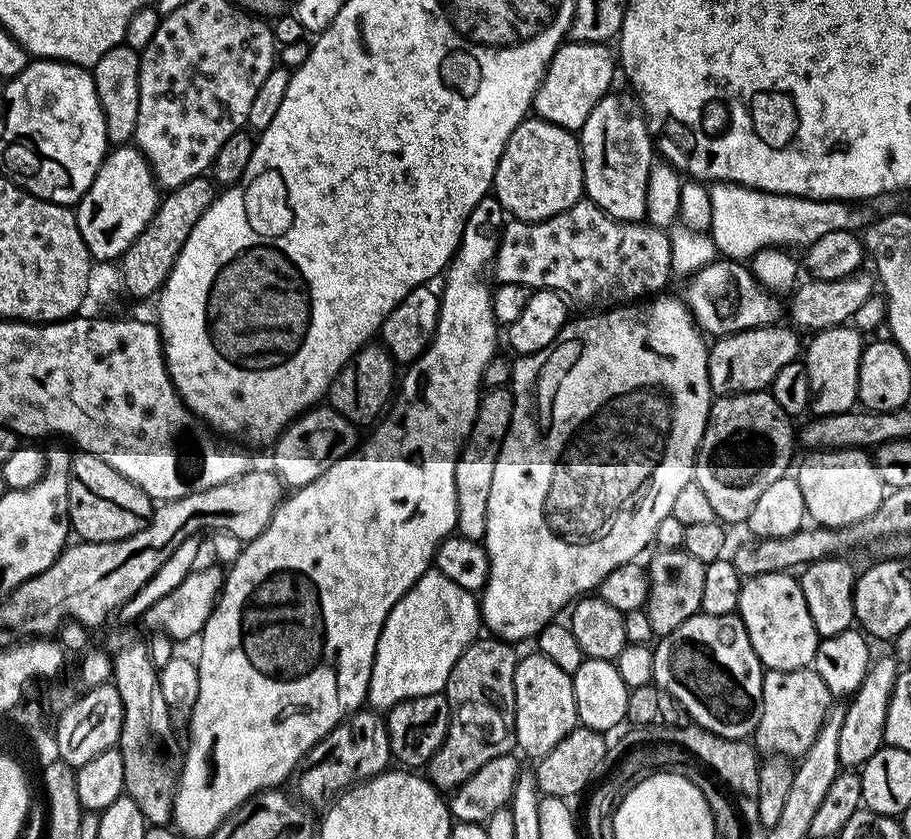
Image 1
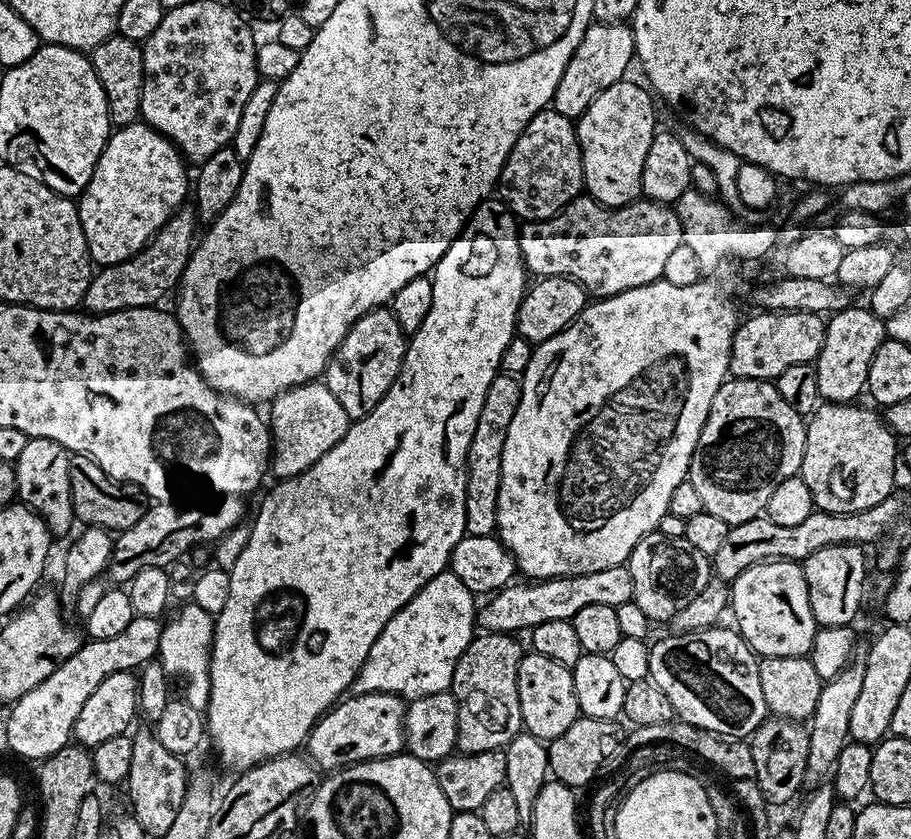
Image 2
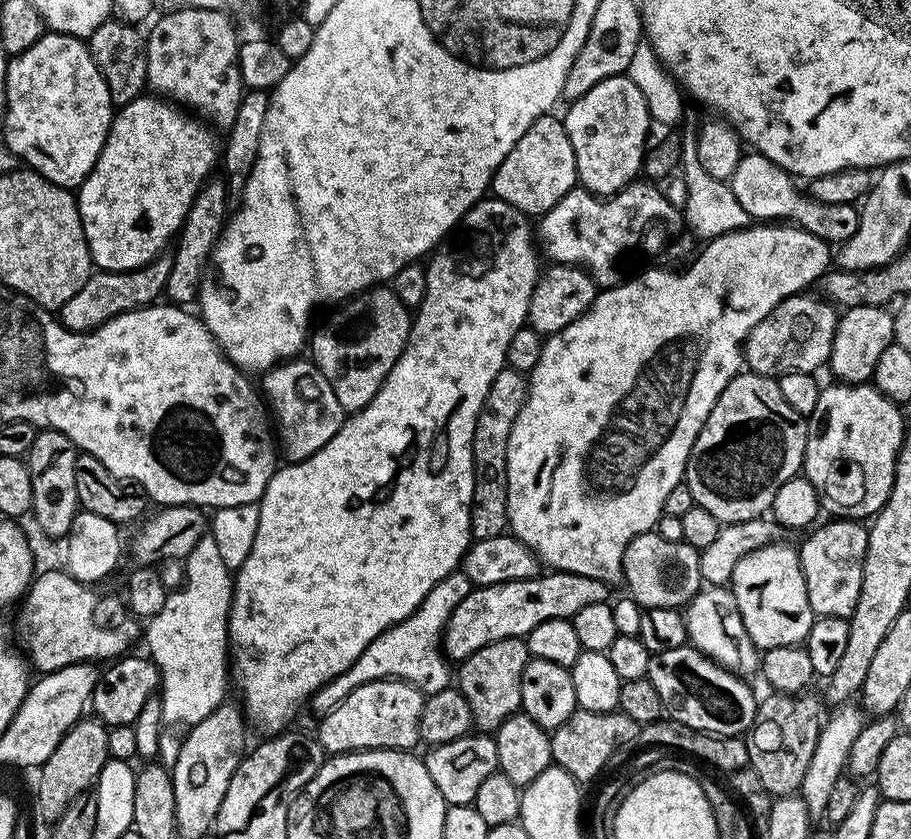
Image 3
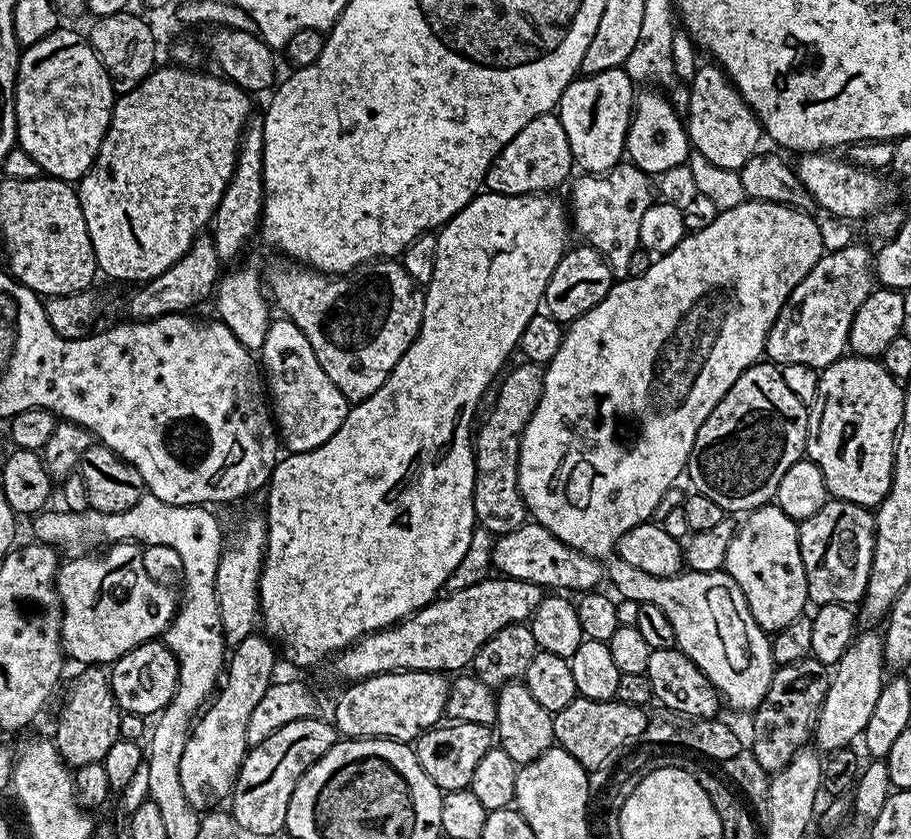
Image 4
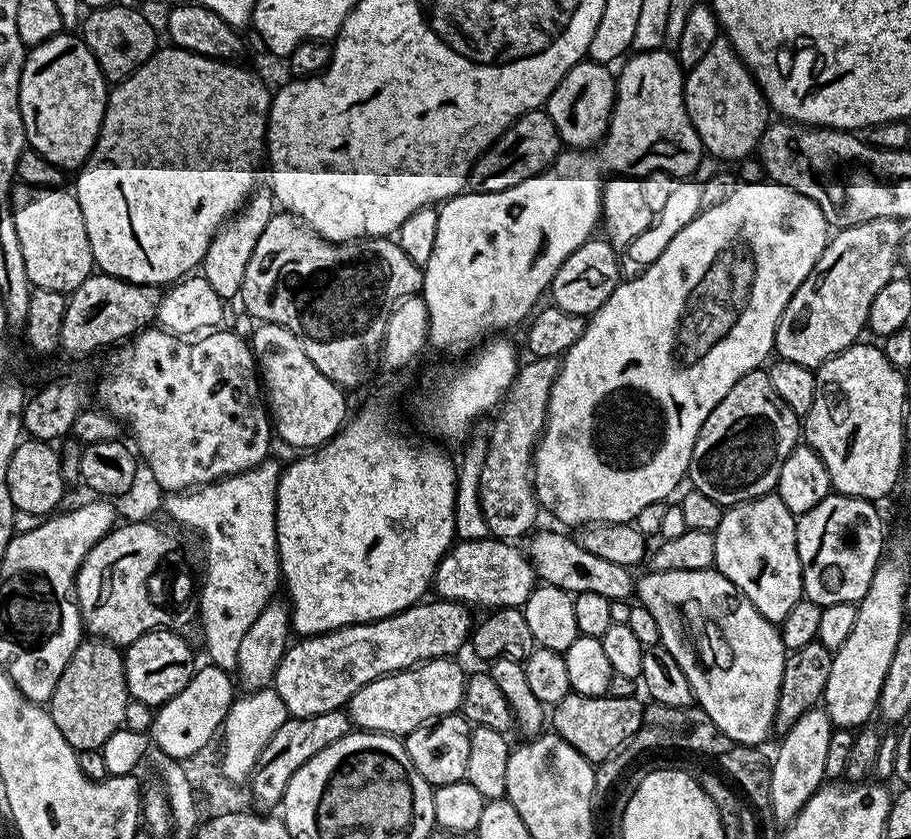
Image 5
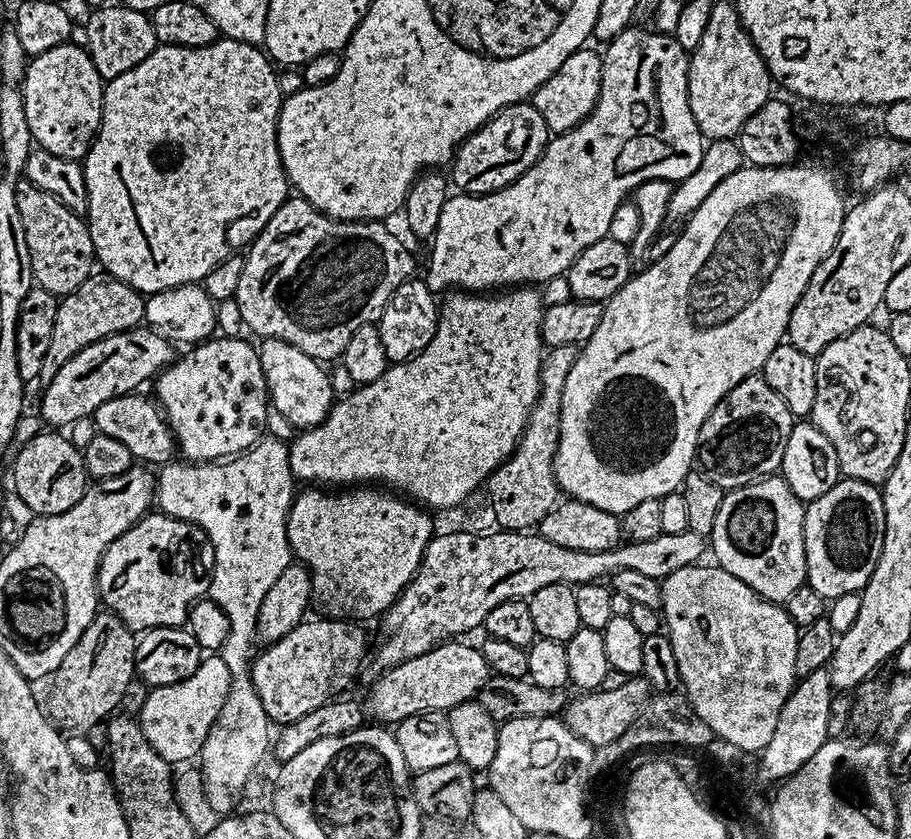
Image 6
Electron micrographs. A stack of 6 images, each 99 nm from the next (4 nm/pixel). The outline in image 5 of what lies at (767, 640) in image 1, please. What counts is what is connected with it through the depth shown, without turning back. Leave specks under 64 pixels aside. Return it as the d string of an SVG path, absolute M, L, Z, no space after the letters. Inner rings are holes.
M779 495L743 500L725 511L714 533L716 555L714 567L763 614L765 620L779 622L790 614L794 602L804 596L802 566L796 545L797 517L780 500Z

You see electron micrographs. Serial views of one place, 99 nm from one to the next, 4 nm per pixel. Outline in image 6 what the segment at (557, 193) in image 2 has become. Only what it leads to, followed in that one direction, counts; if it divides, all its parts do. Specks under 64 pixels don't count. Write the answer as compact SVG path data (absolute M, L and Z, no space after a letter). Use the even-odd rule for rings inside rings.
M517 102L501 107L500 111L493 115L481 128L469 131L468 135L461 139L454 155L450 161L452 176L450 180L456 184L461 193L470 196L484 196L487 192L497 192L500 188L512 184L530 166L534 166L536 159L544 153L544 148L548 145L550 133L542 114L531 102Z

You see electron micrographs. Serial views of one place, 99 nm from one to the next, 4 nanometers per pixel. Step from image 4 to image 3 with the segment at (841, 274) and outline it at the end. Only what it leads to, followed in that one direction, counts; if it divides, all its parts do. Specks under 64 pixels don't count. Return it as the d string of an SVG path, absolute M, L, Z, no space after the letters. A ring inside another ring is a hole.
M808 295L784 297L770 314L766 314L766 318L758 322L758 326L750 330L744 342L744 360L751 371L776 378L785 372L815 373L816 368L823 364L825 367L831 361L837 309L819 295Z

